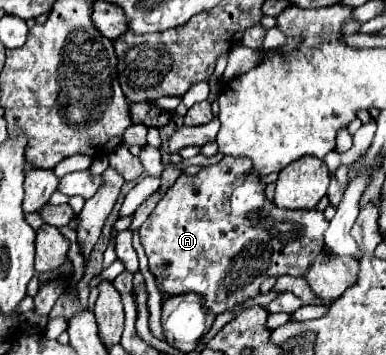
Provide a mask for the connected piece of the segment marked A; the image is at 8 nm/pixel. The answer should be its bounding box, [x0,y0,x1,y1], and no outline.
[139,157,329,315]

